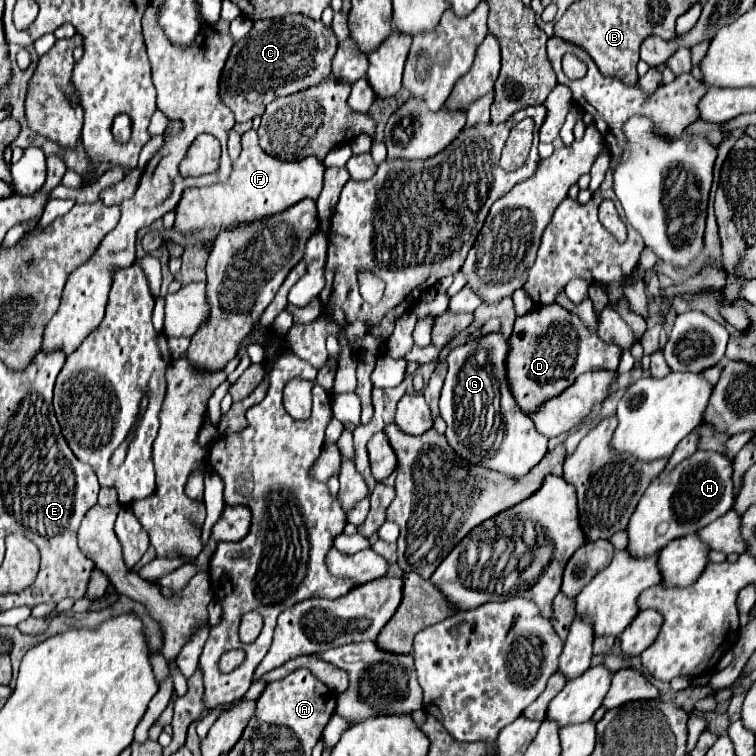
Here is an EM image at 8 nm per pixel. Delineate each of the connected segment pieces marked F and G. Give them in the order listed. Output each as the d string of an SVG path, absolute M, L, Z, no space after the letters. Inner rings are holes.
M250 129L242 135L242 153L234 161L234 171L228 183L218 183L214 187L188 189L184 191L180 203L176 205L174 229L180 233L190 233L194 229L208 227L234 227L236 223L252 223L252 219L262 219L264 215L276 215L302 199L318 199L324 185L324 165L306 157L302 161L280 161L262 151L256 139L256 131Z
M490 333L456 347L446 359L448 375L440 397L440 415L448 423L446 439L462 459L482 463L508 477L522 477L546 455L548 437L538 435L532 419L518 409L506 385L506 351L508 341L500 333ZM484 439L492 439L494 443L490 447L478 447Z

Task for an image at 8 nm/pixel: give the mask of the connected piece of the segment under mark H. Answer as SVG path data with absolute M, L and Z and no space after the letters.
M696 451L692 457L684 459L676 469L662 471L652 479L650 487L644 491L630 523L628 523L628 547L632 557L652 557L664 549L672 539L692 535L706 527L720 515L724 515L732 503L732 463L718 451Z

